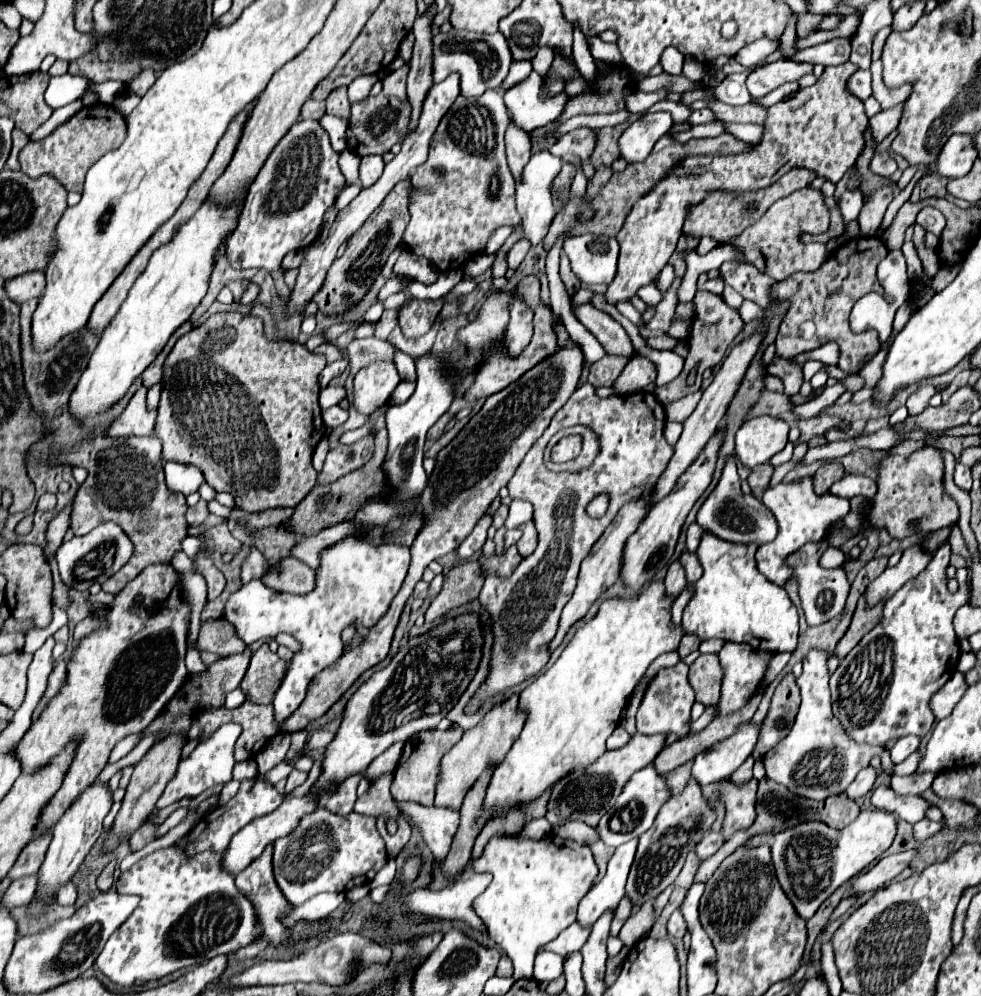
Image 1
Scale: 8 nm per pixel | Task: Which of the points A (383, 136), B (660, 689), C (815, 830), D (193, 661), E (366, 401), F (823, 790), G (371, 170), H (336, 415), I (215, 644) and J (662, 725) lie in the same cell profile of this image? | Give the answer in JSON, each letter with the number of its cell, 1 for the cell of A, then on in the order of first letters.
{"A":1,"B":2,"C":3,"D":4,"E":5,"F":6,"G":7,"H":8,"I":9,"J":2}

